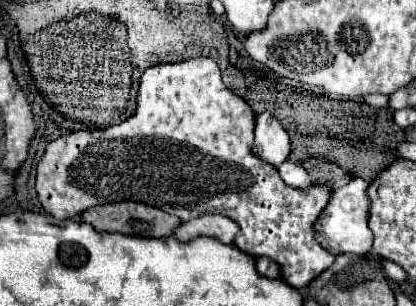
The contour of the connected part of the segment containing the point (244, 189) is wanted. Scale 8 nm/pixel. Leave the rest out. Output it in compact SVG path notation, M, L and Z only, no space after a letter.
M194 58L194 60L186 60L186 62L176 62L176 64L158 64L152 66L148 70L144 70L144 74L140 76L140 88L138 88L138 96L136 96L136 112L126 118L122 124L116 126L108 126L102 130L78 130L78 132L70 132L64 134L56 140L52 140L46 150L42 160L38 162L38 176L36 176L36 192L40 198L42 208L56 216L58 220L70 220L70 218L78 218L84 210L92 208L92 206L100 206L100 204L110 204L110 202L122 202L122 200L134 200L134 202L144 202L156 208L162 208L168 214L178 216L182 222L188 222L192 218L198 218L202 214L224 214L228 218L232 218L234 222L240 224L240 232L236 235L234 241L238 241L238 248L248 252L250 256L258 258L258 256L268 256L272 260L276 260L280 264L280 276L284 282L288 282L294 288L304 288L308 286L316 276L320 276L320 272L324 272L334 260L336 256L332 252L328 252L326 248L322 248L322 244L318 240L312 240L312 230L314 230L314 222L320 216L320 212L324 210L324 206L328 204L330 198L330 190L326 184L312 184L314 188L306 188L306 190L296 190L284 184L284 180L280 178L278 170L274 166L270 166L268 162L260 160L258 156L252 154L252 142L254 142L254 122L256 122L256 114L252 112L252 108L246 104L244 98L240 98L238 94L234 94L232 90L228 90L222 80L220 80L220 68L216 64L216 60L212 58Z

